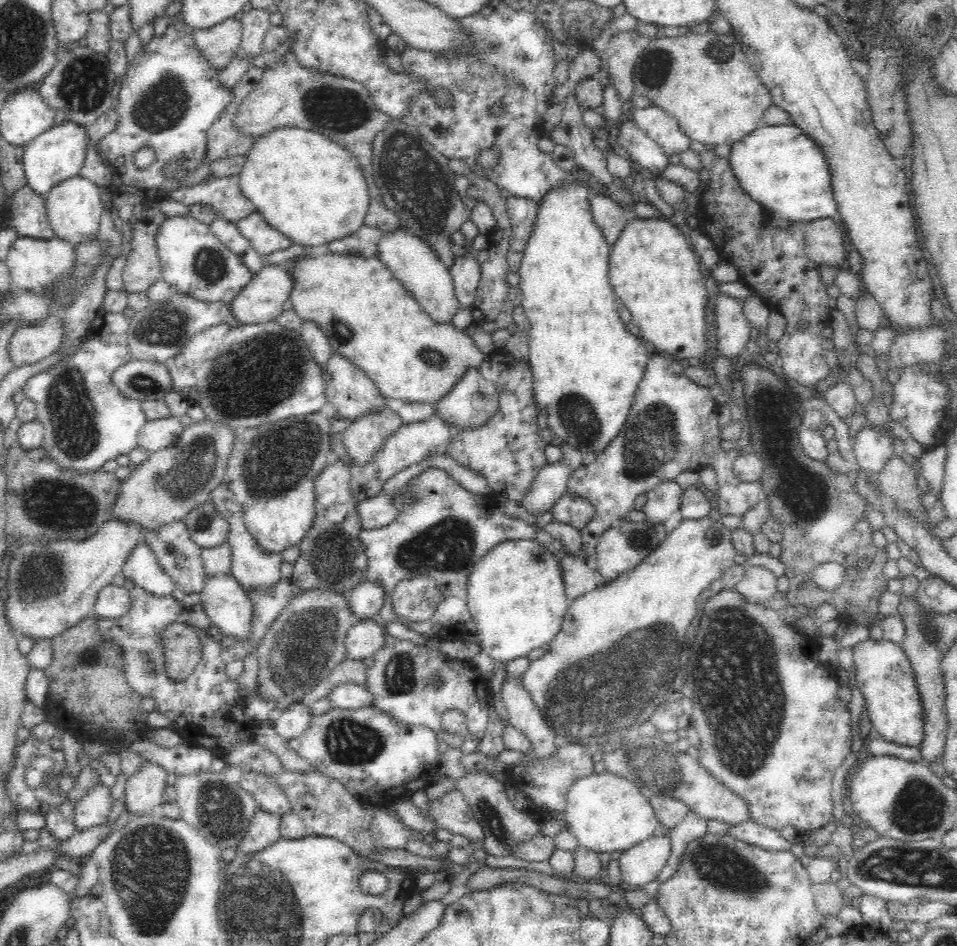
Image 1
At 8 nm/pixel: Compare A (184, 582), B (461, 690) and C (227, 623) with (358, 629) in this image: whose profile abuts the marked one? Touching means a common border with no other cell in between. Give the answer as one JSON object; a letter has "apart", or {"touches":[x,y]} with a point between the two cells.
{"A":"apart","B":{"touches":[377,649]},"C":"apart"}

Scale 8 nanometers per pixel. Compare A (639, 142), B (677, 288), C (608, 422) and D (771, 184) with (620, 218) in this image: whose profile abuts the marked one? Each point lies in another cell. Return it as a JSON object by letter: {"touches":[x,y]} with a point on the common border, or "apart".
{"A":"apart","B":{"touches":[620,235]},"C":{"touches":[598,227]},"D":"apart"}

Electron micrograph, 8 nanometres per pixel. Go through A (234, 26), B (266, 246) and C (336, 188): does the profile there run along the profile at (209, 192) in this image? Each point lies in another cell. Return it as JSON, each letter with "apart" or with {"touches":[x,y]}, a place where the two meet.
{"A":"apart","B":{"touches":[245,216]},"C":{"touches":[243,194]}}

